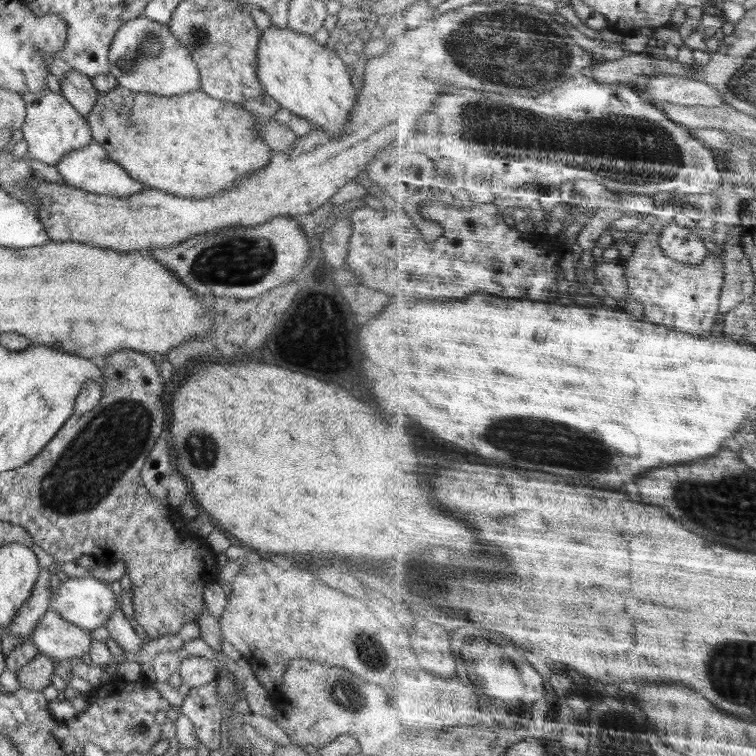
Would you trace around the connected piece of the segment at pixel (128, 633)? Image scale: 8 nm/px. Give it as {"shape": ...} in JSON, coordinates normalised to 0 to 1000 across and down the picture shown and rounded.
{"shape":[[[149,767],[144,774],[151,787],[153,787],[156,799],[153,799],[152,808],[147,812],[148,817],[140,823],[139,829],[146,837],[146,844],[151,845],[161,860],[169,861],[169,864],[183,864],[189,858],[194,847],[183,841],[164,815],[160,799],[160,783],[163,779],[159,767]]]}

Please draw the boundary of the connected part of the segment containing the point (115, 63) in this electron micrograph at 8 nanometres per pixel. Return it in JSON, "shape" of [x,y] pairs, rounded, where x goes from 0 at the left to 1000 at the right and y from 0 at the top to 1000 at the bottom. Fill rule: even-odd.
{"shape":[[[190,21],[167,28],[148,52],[144,73],[144,95],[155,110],[177,122],[212,127],[235,127],[266,116],[265,97],[235,52],[216,33]]]}

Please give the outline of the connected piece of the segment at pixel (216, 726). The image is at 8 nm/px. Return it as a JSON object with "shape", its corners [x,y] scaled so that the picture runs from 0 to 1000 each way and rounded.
{"shape":[[[282,901],[253,910],[251,918],[235,938],[235,942],[253,952],[261,979],[278,992],[291,991],[291,960],[295,951],[295,926],[291,926],[286,903]]]}

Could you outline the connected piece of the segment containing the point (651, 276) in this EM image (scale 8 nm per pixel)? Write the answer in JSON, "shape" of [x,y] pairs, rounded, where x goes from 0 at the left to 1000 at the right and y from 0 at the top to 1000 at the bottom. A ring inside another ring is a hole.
{"shape":[[[854,304],[854,312],[849,312],[849,320],[839,327],[839,335],[832,344],[819,344],[820,349],[828,353],[828,370],[831,370],[833,386],[837,393],[852,401],[854,423],[884,434],[898,435],[899,439],[938,446],[944,437],[944,429],[950,426],[950,418],[952,418],[952,394],[955,394],[955,381],[960,376],[958,347],[947,336],[938,336],[935,344],[929,349],[897,347],[881,335],[874,317],[874,311],[857,310],[857,304]]]}

